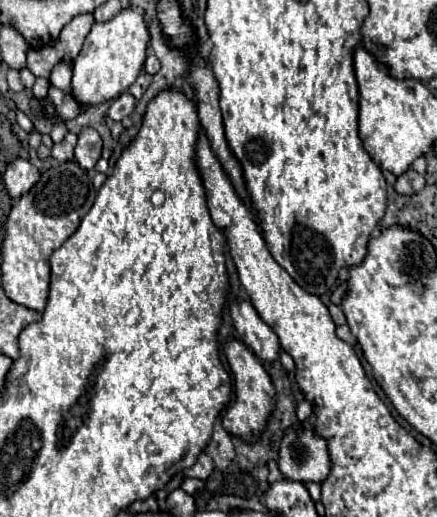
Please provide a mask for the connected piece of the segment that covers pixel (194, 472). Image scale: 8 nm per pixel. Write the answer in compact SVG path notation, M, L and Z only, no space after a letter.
M202 452L202 454L198 456L196 464L184 470L184 476L186 476L186 478L202 478L202 480L206 480L212 472L214 472L212 458L210 458L206 452Z

